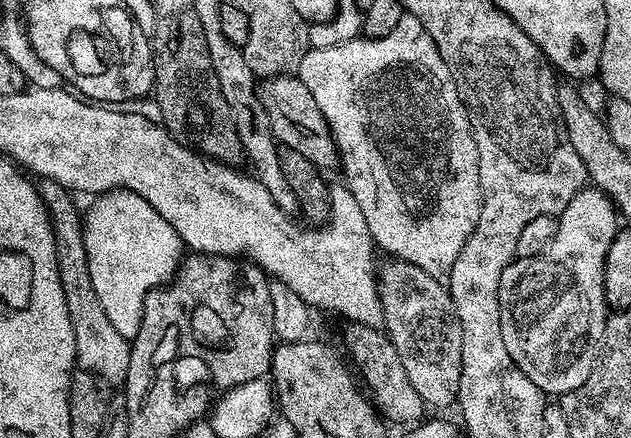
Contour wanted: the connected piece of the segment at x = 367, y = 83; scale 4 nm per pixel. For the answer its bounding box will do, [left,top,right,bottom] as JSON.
[296,22,481,278]

